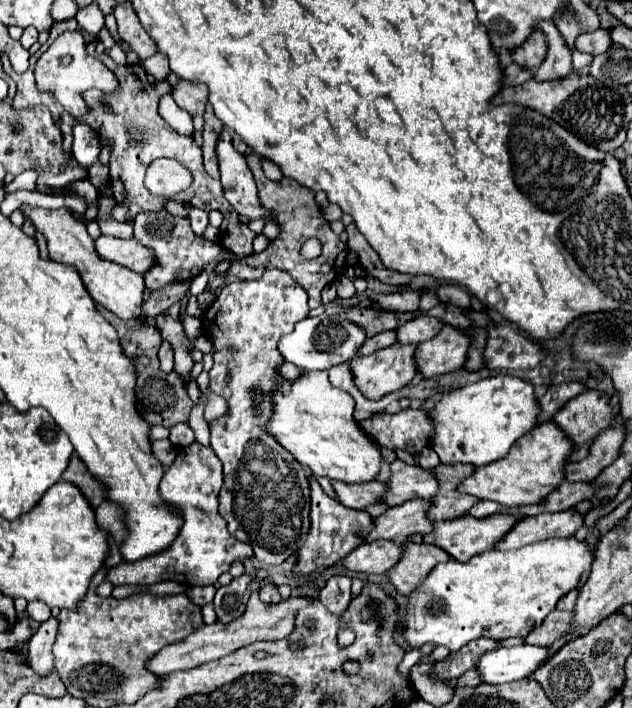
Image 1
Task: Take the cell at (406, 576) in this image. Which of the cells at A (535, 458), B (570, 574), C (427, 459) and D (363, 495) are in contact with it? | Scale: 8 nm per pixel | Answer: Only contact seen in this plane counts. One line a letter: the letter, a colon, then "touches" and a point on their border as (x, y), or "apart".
A: apart
B: touches (428, 573)
C: apart
D: apart

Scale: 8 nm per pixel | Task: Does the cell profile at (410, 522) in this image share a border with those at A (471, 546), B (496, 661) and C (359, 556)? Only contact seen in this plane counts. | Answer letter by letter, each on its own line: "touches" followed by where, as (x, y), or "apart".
A: touches (421, 533)
B: apart
C: touches (382, 540)

